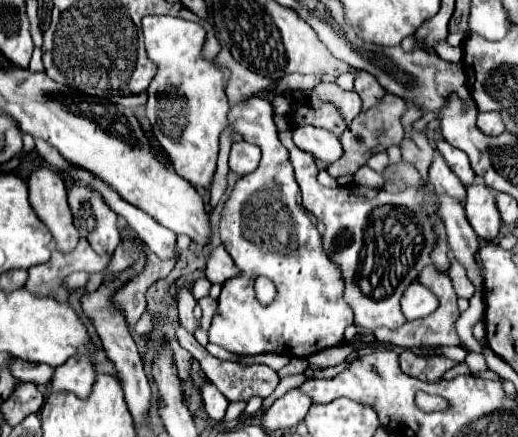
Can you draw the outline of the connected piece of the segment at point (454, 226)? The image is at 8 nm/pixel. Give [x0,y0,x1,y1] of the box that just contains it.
[437,196,483,288]

